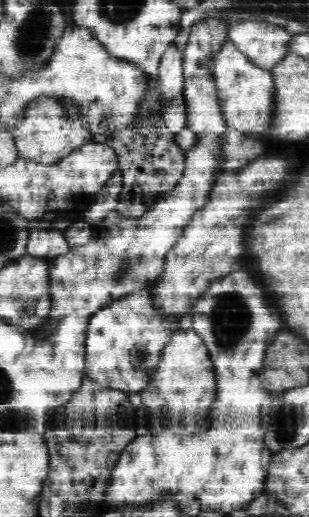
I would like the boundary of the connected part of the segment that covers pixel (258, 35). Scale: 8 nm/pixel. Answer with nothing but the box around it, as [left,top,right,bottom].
[227,20,293,71]

